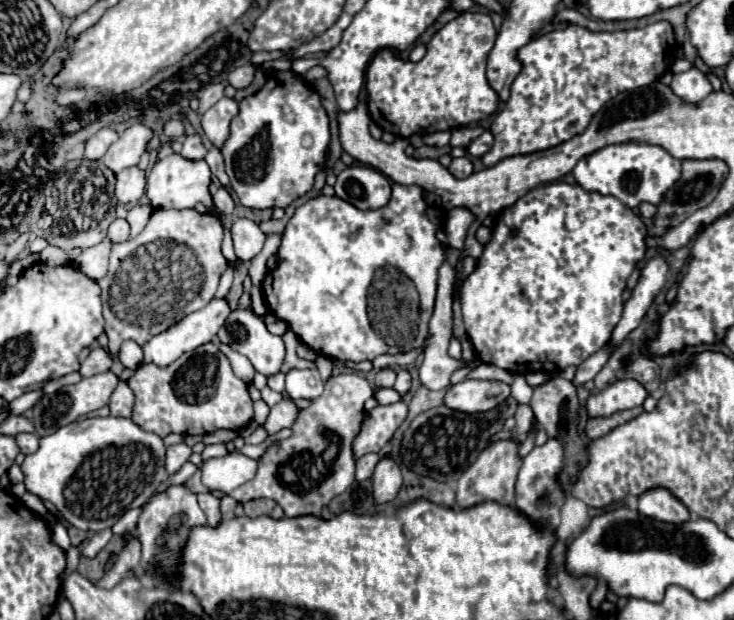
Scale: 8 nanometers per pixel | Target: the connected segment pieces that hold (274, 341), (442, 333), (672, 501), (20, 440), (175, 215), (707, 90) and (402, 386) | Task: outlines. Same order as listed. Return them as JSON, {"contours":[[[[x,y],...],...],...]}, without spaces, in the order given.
{"contours":[[[[251,309],[231,311],[225,325],[219,329],[217,337],[219,337],[221,343],[225,343],[231,349],[235,349],[237,353],[245,355],[251,361],[251,365],[255,367],[255,371],[263,373],[265,377],[271,377],[271,375],[281,371],[281,365],[283,365],[283,359],[285,359],[285,343],[283,343],[283,339],[279,335],[271,335],[267,331],[265,323]]],[[[448,260],[445,261],[445,267],[439,273],[439,285],[437,285],[437,301],[435,301],[435,313],[429,321],[429,337],[425,341],[425,349],[423,349],[423,363],[419,369],[419,381],[421,385],[425,385],[431,391],[437,389],[447,389],[449,387],[449,377],[451,373],[461,365],[459,361],[451,359],[447,353],[449,341],[453,339],[453,311],[451,311],[451,303],[453,303],[453,285],[455,285],[456,273],[449,265]]],[[[651,489],[639,497],[639,513],[657,521],[681,525],[691,519],[691,513],[667,489]]],[[[19,433],[15,439],[23,455],[33,455],[39,449],[39,437],[35,433]]],[[[181,209],[181,211],[153,211],[147,227],[137,237],[131,237],[111,247],[109,271],[103,279],[97,281],[97,285],[101,287],[105,333],[109,337],[111,357],[119,353],[125,341],[145,345],[153,335],[179,323],[181,317],[205,307],[215,297],[219,277],[227,269],[227,261],[221,253],[221,243],[223,243],[223,225],[217,215],[213,213],[201,215],[195,209]]],[[[691,69],[687,73],[677,73],[673,75],[673,81],[669,85],[673,89],[673,93],[689,105],[697,105],[701,103],[707,95],[713,93],[711,83],[707,81],[707,77],[699,71],[699,69]]],[[[401,369],[401,371],[397,373],[397,381],[395,381],[393,389],[397,389],[401,395],[407,395],[407,393],[409,393],[409,389],[411,389],[411,383],[413,383],[411,373],[409,373],[409,371],[405,371],[405,369]]]]}

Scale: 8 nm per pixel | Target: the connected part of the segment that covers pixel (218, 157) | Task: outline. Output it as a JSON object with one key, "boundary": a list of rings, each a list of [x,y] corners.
{"boundary":[[[211,147],[205,155],[205,161],[211,169],[211,173],[221,181],[221,185],[229,185],[229,179],[227,179],[227,173],[225,173],[225,165],[223,165],[223,155],[221,155],[221,149],[217,147]]]}

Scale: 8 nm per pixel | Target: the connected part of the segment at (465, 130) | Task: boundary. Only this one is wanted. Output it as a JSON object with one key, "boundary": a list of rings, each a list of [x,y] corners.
{"boundary":[[[461,127],[453,131],[453,137],[450,139],[451,147],[467,147],[471,141],[475,141],[483,131],[487,131],[485,127]]]}

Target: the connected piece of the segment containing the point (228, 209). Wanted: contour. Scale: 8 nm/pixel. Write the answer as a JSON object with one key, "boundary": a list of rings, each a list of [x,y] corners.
{"boundary":[[[219,187],[219,191],[213,195],[213,205],[215,205],[215,209],[217,209],[221,215],[231,215],[235,203],[233,203],[231,195],[229,195],[223,187]]]}

